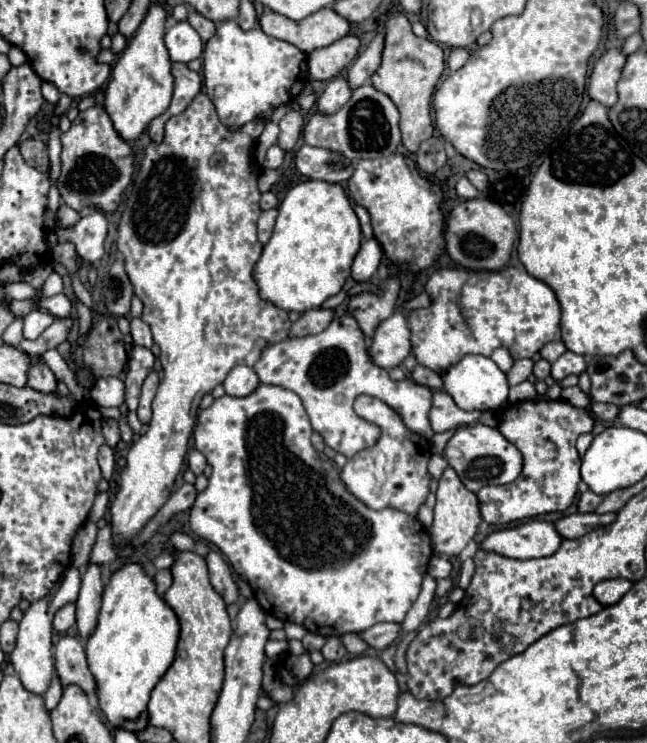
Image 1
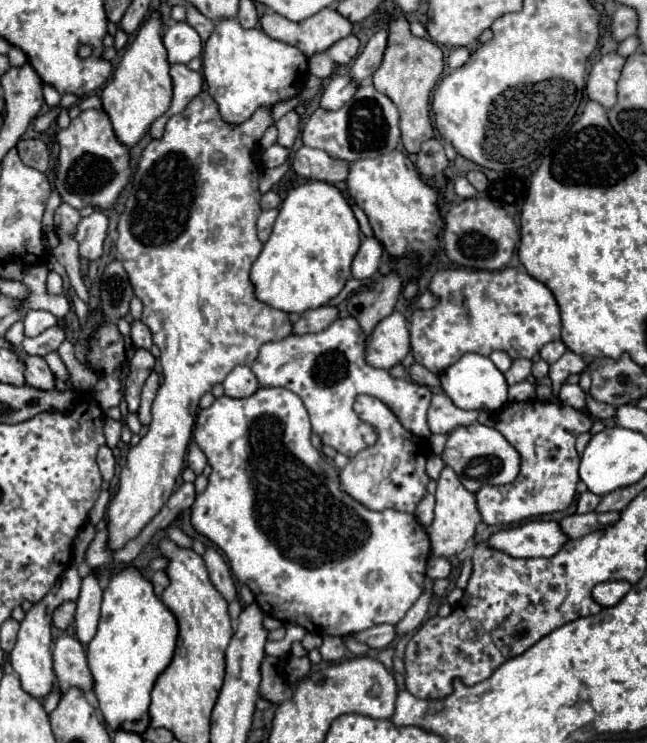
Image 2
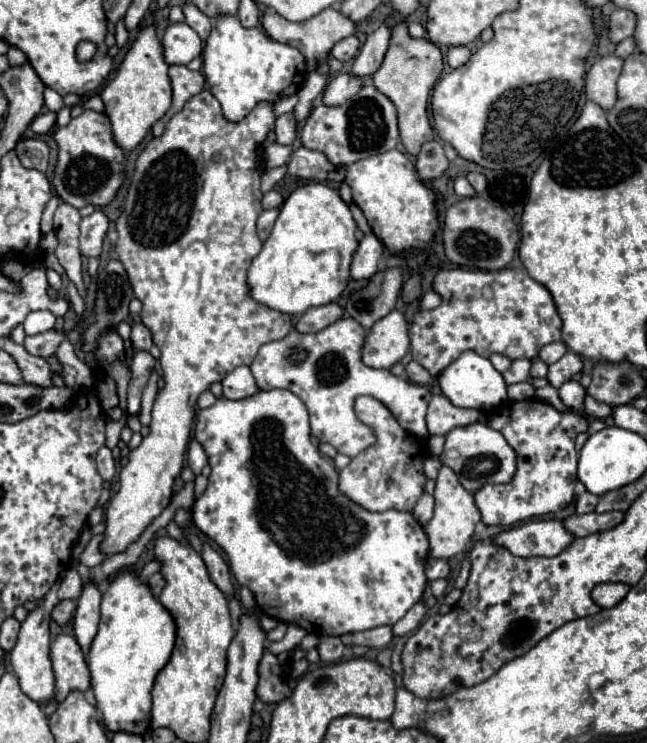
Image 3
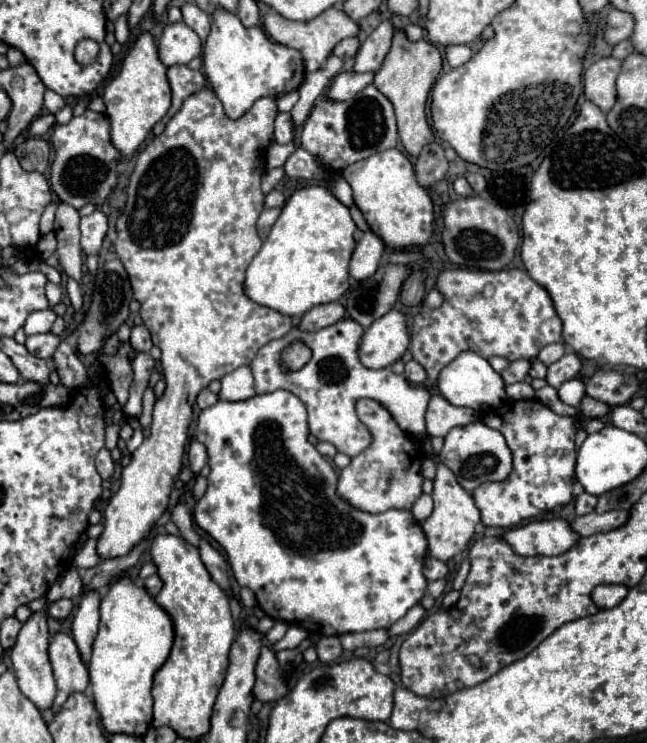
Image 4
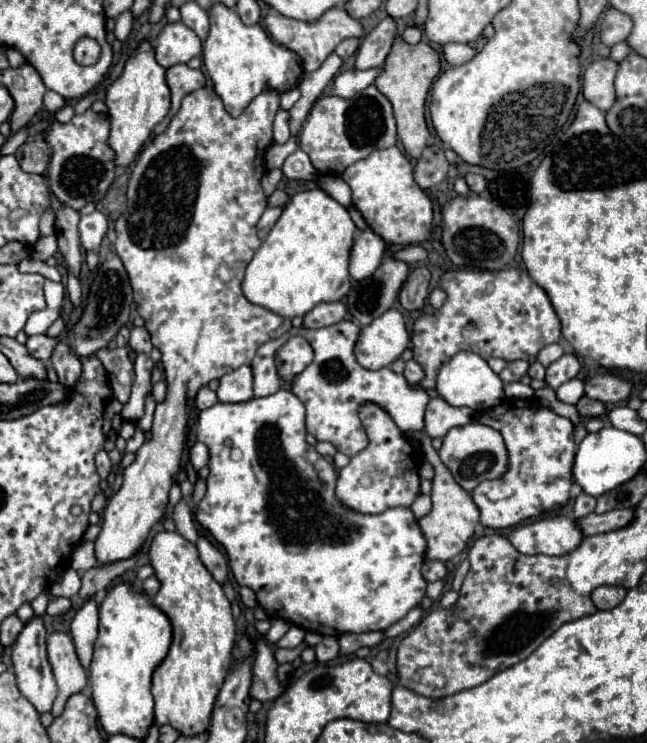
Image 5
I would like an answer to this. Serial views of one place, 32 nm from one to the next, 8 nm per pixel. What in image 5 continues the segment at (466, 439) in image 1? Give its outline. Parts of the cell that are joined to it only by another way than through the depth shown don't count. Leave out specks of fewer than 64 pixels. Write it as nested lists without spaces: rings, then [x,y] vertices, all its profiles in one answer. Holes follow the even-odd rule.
[[[472,422],[460,428],[452,428],[452,432],[448,432],[444,436],[444,444],[442,444],[442,462],[444,466],[454,474],[456,482],[472,492],[480,482],[484,480],[496,480],[502,478],[508,470],[508,450],[504,444],[504,438],[500,436],[498,430],[484,426],[480,422]]]

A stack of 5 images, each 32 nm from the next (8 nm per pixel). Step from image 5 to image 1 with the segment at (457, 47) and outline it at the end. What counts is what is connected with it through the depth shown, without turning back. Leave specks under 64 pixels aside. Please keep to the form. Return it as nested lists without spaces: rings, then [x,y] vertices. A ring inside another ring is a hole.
[[[464,48],[452,50],[452,54],[450,54],[450,58],[448,58],[448,68],[450,68],[450,72],[460,70],[460,68],[466,64],[468,56],[470,56],[470,54],[468,54],[468,50],[464,50]]]

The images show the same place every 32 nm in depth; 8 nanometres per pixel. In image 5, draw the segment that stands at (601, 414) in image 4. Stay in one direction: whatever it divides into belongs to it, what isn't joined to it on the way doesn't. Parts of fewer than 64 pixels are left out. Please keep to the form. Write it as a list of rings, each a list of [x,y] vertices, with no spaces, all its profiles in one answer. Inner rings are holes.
[[[582,396],[580,402],[576,404],[576,408],[578,408],[578,414],[584,420],[588,420],[588,418],[602,418],[606,414],[606,406],[602,402],[598,402],[598,400],[588,398],[588,396]]]

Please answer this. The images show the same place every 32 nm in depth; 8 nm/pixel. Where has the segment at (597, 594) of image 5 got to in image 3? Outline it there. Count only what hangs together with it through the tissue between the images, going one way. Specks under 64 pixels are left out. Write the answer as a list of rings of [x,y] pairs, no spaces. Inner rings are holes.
[[[604,582],[592,590],[592,598],[600,608],[612,608],[628,594],[628,590],[630,586],[624,582]]]

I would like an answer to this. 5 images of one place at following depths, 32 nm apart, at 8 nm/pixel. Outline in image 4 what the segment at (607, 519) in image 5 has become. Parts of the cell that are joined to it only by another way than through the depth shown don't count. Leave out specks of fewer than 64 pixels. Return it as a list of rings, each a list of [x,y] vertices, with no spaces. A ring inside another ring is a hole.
[[[610,510],[604,514],[590,512],[590,514],[568,520],[568,524],[578,536],[592,536],[596,532],[608,532],[608,530],[622,526],[626,522],[626,518],[628,518],[626,510]]]

